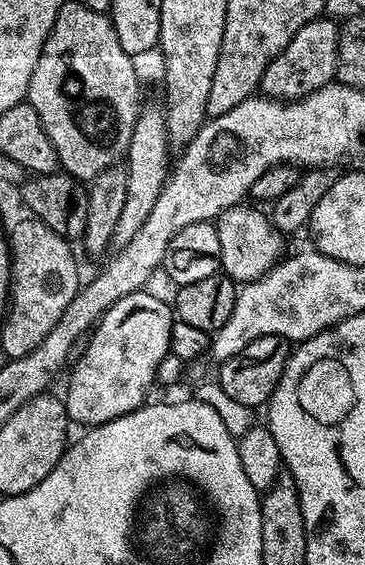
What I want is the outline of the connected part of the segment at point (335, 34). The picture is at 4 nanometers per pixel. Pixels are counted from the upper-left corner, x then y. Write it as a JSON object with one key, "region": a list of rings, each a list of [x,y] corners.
{"region":[[[316,19],[311,21],[279,52],[265,67],[262,92],[268,98],[280,101],[297,101],[300,97],[308,97],[313,91],[332,84],[336,80],[339,68],[339,30],[338,24]]]}

